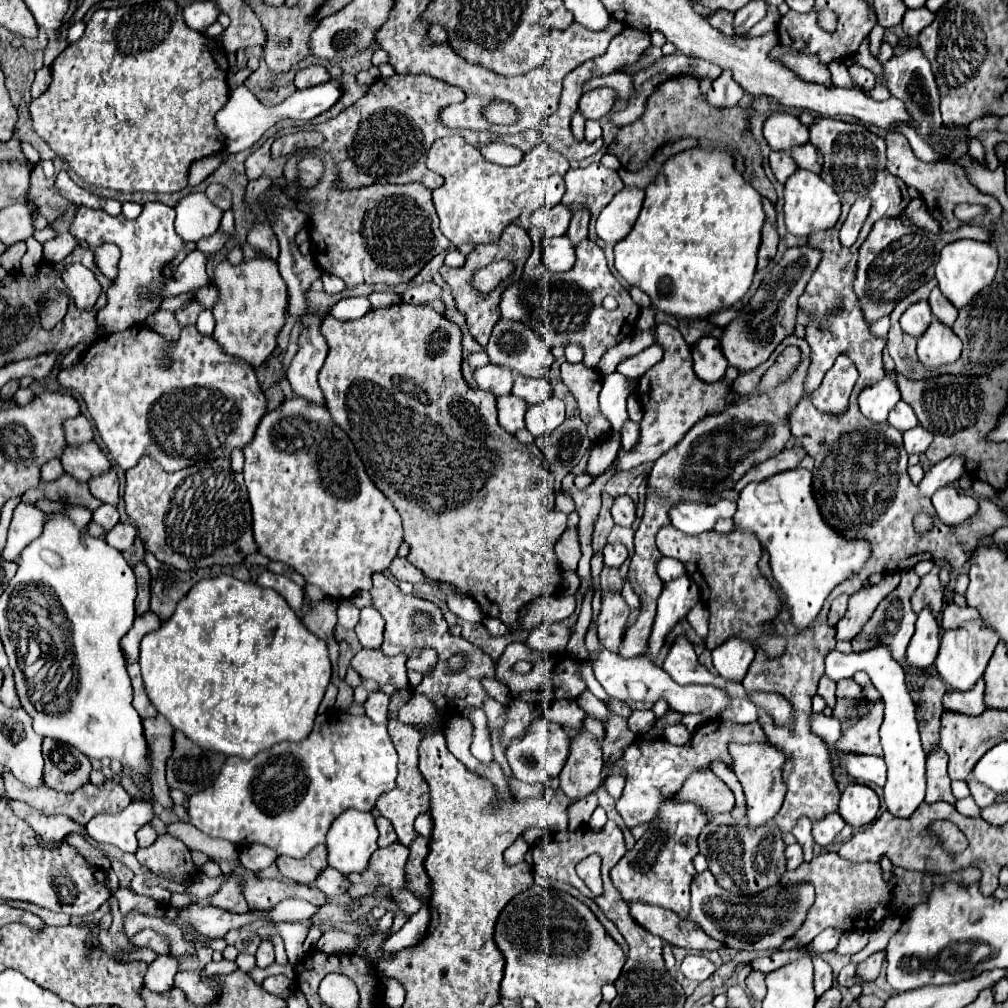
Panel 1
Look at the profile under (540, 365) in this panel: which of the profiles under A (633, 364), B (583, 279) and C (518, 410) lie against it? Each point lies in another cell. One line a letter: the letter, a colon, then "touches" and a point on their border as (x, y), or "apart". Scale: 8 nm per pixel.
A: apart
B: touches (530, 328)
C: apart

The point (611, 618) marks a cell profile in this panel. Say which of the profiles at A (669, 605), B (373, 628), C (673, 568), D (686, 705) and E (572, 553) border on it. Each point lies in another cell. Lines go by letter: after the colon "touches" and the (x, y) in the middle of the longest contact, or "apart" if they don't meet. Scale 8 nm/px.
A: apart
B: apart
C: apart
D: touches (608, 649)
E: apart

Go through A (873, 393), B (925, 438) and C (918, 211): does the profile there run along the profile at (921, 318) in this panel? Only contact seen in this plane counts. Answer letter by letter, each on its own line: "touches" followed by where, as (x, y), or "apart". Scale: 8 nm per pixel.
A: apart
B: apart
C: apart

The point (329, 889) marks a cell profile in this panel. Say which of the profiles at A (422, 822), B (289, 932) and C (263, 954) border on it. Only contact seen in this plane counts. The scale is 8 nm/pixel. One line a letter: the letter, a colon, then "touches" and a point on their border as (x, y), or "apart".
A: apart
B: apart
C: apart

